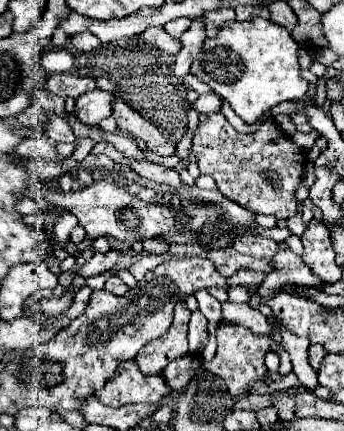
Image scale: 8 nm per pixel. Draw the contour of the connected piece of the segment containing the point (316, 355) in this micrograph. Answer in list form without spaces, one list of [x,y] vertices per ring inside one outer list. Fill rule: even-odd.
[[[315,344],[315,346],[309,348],[309,364],[311,364],[315,370],[319,368],[319,364],[321,364],[323,358],[325,358],[325,348],[323,348],[323,346]]]

